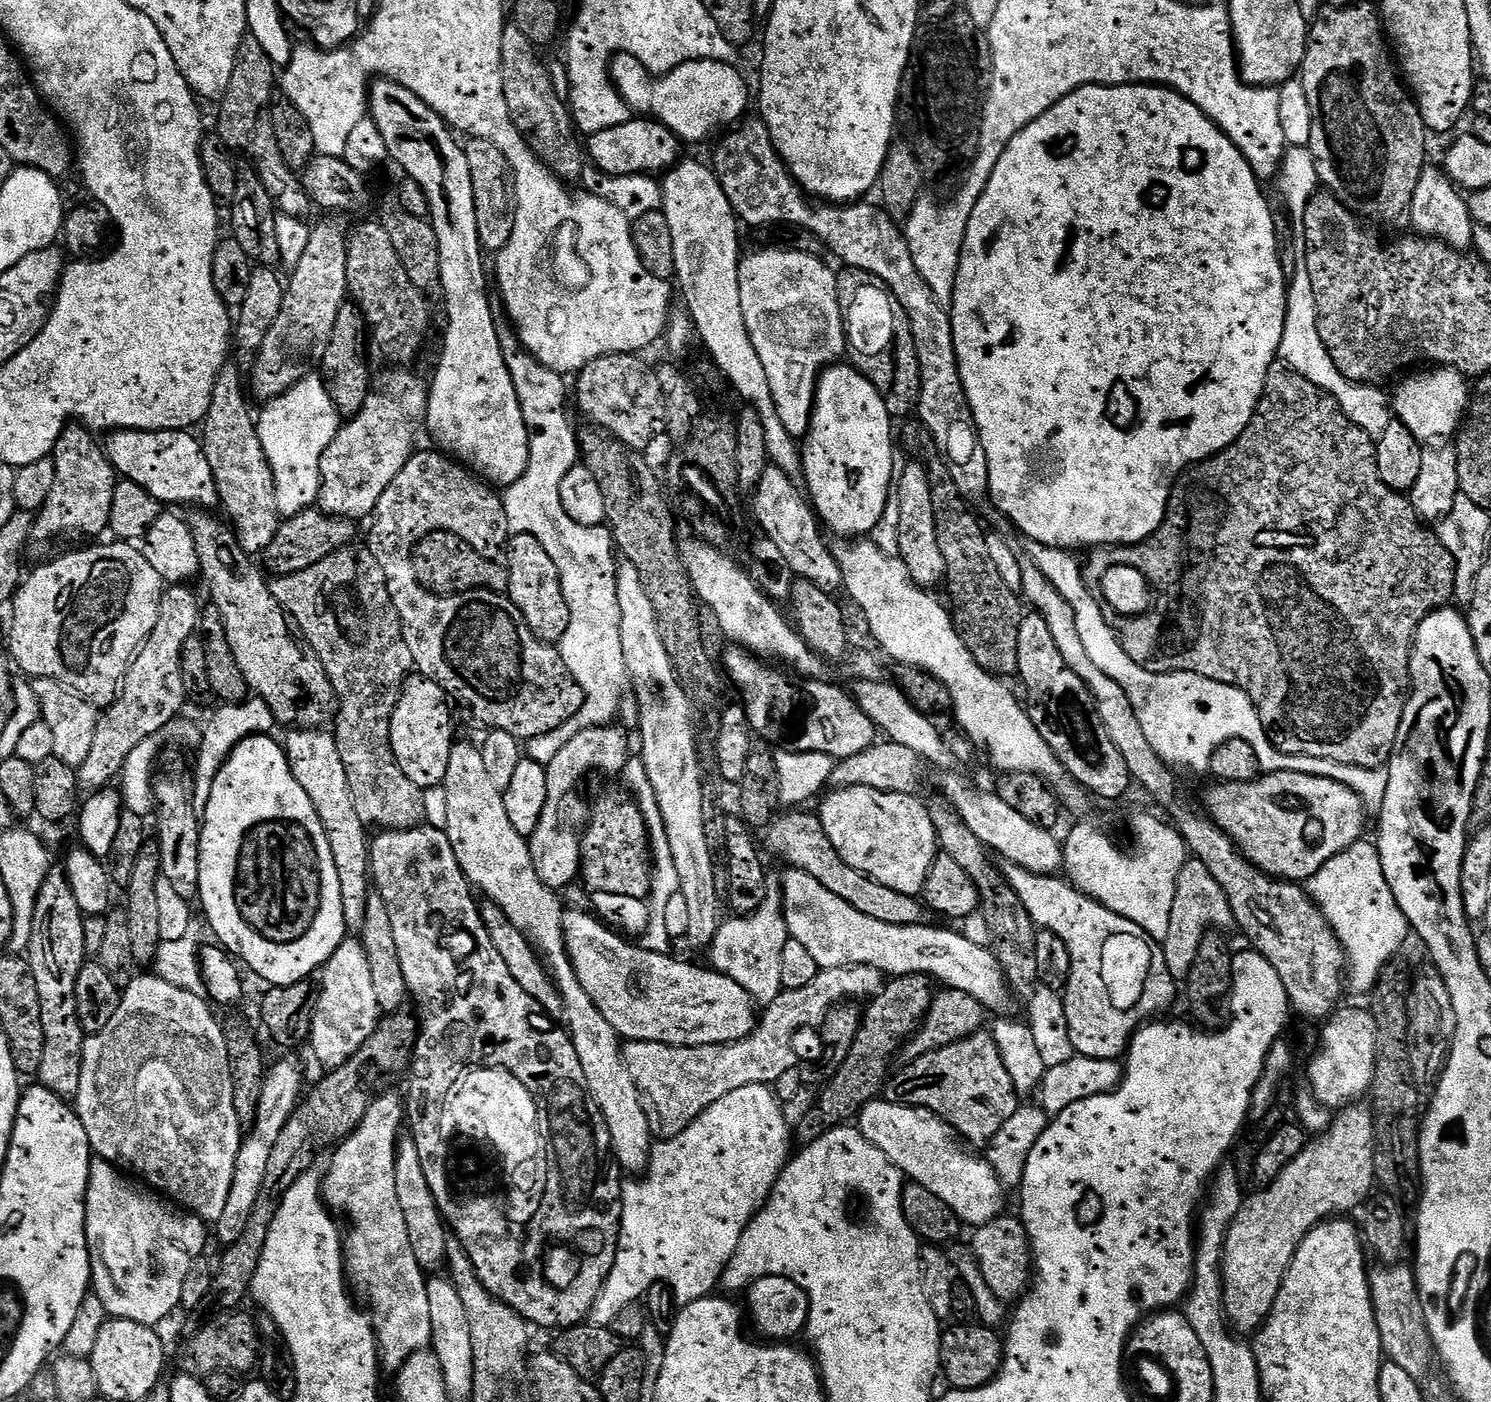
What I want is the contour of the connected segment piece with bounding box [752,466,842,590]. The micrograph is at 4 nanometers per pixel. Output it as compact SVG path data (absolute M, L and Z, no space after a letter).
M769 466L765 470L754 489L756 498L752 502L756 520L760 523L759 531L778 546L796 578L814 582L814 586L825 590L839 589L842 584L840 567L834 558L829 541L827 539L824 541L825 533L822 531L821 521L809 497L801 489L800 493L796 487L797 481L790 479L785 472L775 466Z

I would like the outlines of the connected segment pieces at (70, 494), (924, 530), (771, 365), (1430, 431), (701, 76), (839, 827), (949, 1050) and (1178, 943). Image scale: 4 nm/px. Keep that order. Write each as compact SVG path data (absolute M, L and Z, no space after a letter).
M69 422L62 430L54 453L54 486L50 489L50 498L46 498L46 506L35 513L32 521L33 545L52 544L67 532L72 536L96 536L109 531L110 506L114 506L118 473L108 460L105 445L95 438L80 422Z
M911 463L899 469L894 484L894 503L898 506L899 557L906 570L910 570L910 578L918 588L936 590L946 577L946 558L942 558L942 549L938 547L938 526L934 526L934 498L930 494L928 470L923 463Z
M765 246L761 252L752 252L740 261L740 293L742 314L746 318L746 330L766 366L766 378L770 378L770 394L782 418L782 426L791 436L803 438L808 434L812 422L812 407L816 401L816 383L825 368L837 363L845 355L848 338L844 326L844 315L838 302L835 271L831 272L819 256L791 252L777 246Z
M1430 368L1413 373L1393 393L1392 409L1395 417L1421 442L1438 442L1453 437L1467 415L1470 403L1470 386L1459 369Z
M621 54L612 59L610 71L617 92L633 113L657 120L659 124L667 126L681 142L688 142L708 140L715 132L723 133L745 115L748 84L738 69L736 64L691 60L666 74L656 75L648 72L646 66L638 62L638 58Z
M854 786L829 791L819 804L818 815L826 830L826 838L834 842L834 850L842 854L846 866L854 866L854 870L862 870L862 874L882 882L882 886L890 886L890 890L898 890L898 894L919 897L923 893L926 874L930 874L930 866L938 855L934 822L930 822L928 806L923 799L920 801L916 796Z
M988 1030L970 1034L903 1066L905 1068L900 1073L897 1071L885 1083L883 1099L930 1110L949 1129L956 1131L957 1128L972 1144L988 1145L994 1134L1002 1130L1006 1118L1010 1118L1022 1103L1010 1078L1010 1070L1006 1070L1006 1062L1002 1062L998 1042L994 1042Z
M1190 858L1182 866L1182 874L1178 874L1174 890L1174 910L1170 910L1170 931L1162 941L1166 966L1172 977L1178 982L1187 977L1193 964L1196 963L1198 946L1206 933L1213 930L1228 930L1224 928L1231 929L1233 924L1230 902L1222 886L1214 882L1214 874L1210 874L1210 870L1202 866L1202 862Z

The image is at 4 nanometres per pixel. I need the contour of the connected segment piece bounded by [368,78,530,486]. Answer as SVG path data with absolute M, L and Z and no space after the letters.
M380 78L369 87L368 111L370 113L370 119L382 130L382 138L386 138L391 163L396 163L404 171L403 175L407 179L418 182L418 186L422 186L422 190L430 202L430 210L432 211L430 221L434 228L434 233L438 236L438 252L441 254L441 286L443 288L442 305L444 304L444 312L448 315L448 325L444 328L444 349L440 352L440 361L436 364L436 373L433 374L432 380L430 376L426 432L428 428L433 442L436 443L433 445L439 451L463 464L465 468L471 470L479 479L487 482L489 485L507 486L513 484L514 482L518 482L518 478L522 478L522 474L526 474L526 466L530 458L528 427L522 418L522 406L518 402L518 394L514 394L514 382L510 378L510 370L506 370L506 358L502 358L502 346L498 342L498 330L496 329L497 313L495 311L492 312L492 300L488 297L490 272L489 269L488 272L484 269L485 253L481 249L480 239L478 238L478 214L474 214L474 182L470 182L470 166L466 162L466 154L464 153L461 141L454 135L453 129L444 123L442 117L433 108L426 106L426 102L422 102L422 98L418 98L418 94L406 90L406 86L398 86L398 82L394 82L393 80Z

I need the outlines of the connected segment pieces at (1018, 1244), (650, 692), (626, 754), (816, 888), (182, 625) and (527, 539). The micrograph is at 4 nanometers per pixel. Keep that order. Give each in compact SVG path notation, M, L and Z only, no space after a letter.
M1008 1215L995 1216L990 1222L979 1225L973 1231L976 1233L970 1241L970 1249L981 1268L982 1278L986 1278L986 1286L990 1286L999 1300L1012 1302L1029 1291L1034 1276L1034 1261L1032 1241L1028 1239L1024 1224L1015 1215Z
M621 559L617 563L616 567L616 581L618 582L618 604L622 611L622 652L626 657L627 672L631 676L631 682L633 687L633 697L638 702L638 716L640 718L640 742L642 744L642 751L640 751L640 757L646 764L646 770L656 792L656 798L659 802L660 810L663 814L663 820L665 822L665 828L670 842L670 848L672 850L672 856L674 856L674 863L676 864L676 870L678 870L678 876L681 878L680 893L683 895L686 903L689 904L689 929L685 936L686 943L690 947L696 950L707 951L713 942L717 934L717 930L722 922L722 915L720 916L720 904L722 908L722 898L716 890L716 881L714 879L714 871L712 869L712 859L710 857L710 848L704 831L704 819L702 813L702 786L701 776L699 768L699 760L697 758L697 742L698 742L698 728L696 725L695 712L692 708L692 700L686 695L683 686L681 686L680 679L678 679L676 670L673 668L673 663L670 662L670 654L666 651L666 646L662 643L661 630L658 628L657 614L654 611L654 606L651 605L650 598L646 595L645 587L642 586L642 580L639 577L638 569L634 567L634 564L626 559Z
M616 727L587 728L582 730L582 734L574 734L574 738L570 738L570 742L566 742L566 746L562 746L546 766L546 806L542 806L542 818L538 818L534 834L527 837L530 862L546 886L564 890L577 883L581 833L590 819L590 800L588 804L584 797L584 775L591 768L623 773L630 757L628 736Z
M793 867L787 871L782 879L782 911L788 934L806 946L819 969L866 964L892 976L923 974L941 985L970 994L989 1013L1011 1013L1008 1011L1012 1008L1014 993L991 947L983 948L970 937L959 936L948 928L928 928L927 923L890 926L887 922L866 918L866 914L854 910L850 902L842 902L838 894L830 894L818 878L810 878L810 874Z
M182 584L165 587L164 596L160 599L158 622L148 636L148 641L132 659L120 695L110 707L99 713L90 754L86 754L86 762L82 762L82 766L76 769L81 793L91 794L109 787L113 783L112 779L115 781L121 775L134 746L138 746L150 735L159 737L163 728L165 731L183 713L180 712L186 703L180 661L183 643L202 624L200 600L190 589Z
M515 534L510 540L512 560L507 561L510 572L510 588L507 592L509 600L522 610L526 618L526 626L537 638L546 644L555 645L566 634L570 626L570 606L562 594L562 582L558 574L558 566L554 566L554 558L546 554L546 546L538 542L530 534Z

